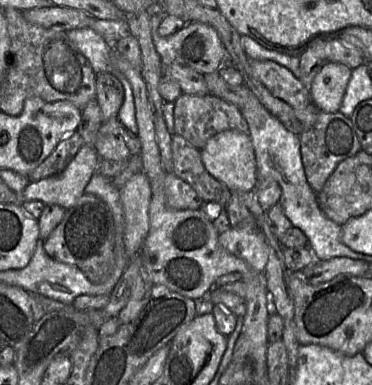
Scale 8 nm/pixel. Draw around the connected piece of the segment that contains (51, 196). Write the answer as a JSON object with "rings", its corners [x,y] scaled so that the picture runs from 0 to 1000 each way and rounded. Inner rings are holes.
{"rings":[[[223,374],[169,444],[110,468],[78,470],[54,522],[102,519],[183,543],[228,501],[263,421],[266,405],[253,384]]]}

